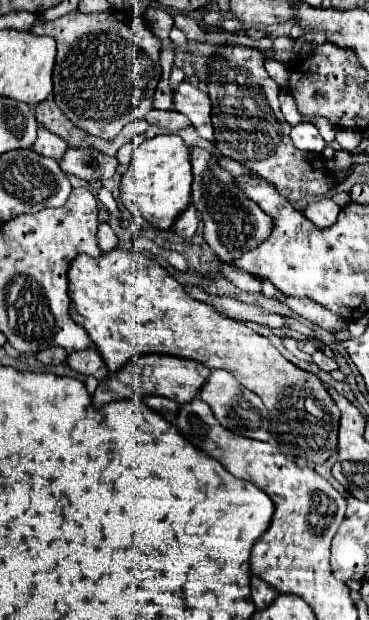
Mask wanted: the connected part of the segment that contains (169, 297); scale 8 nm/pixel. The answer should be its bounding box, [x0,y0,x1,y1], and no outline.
[68,248,340,466]

